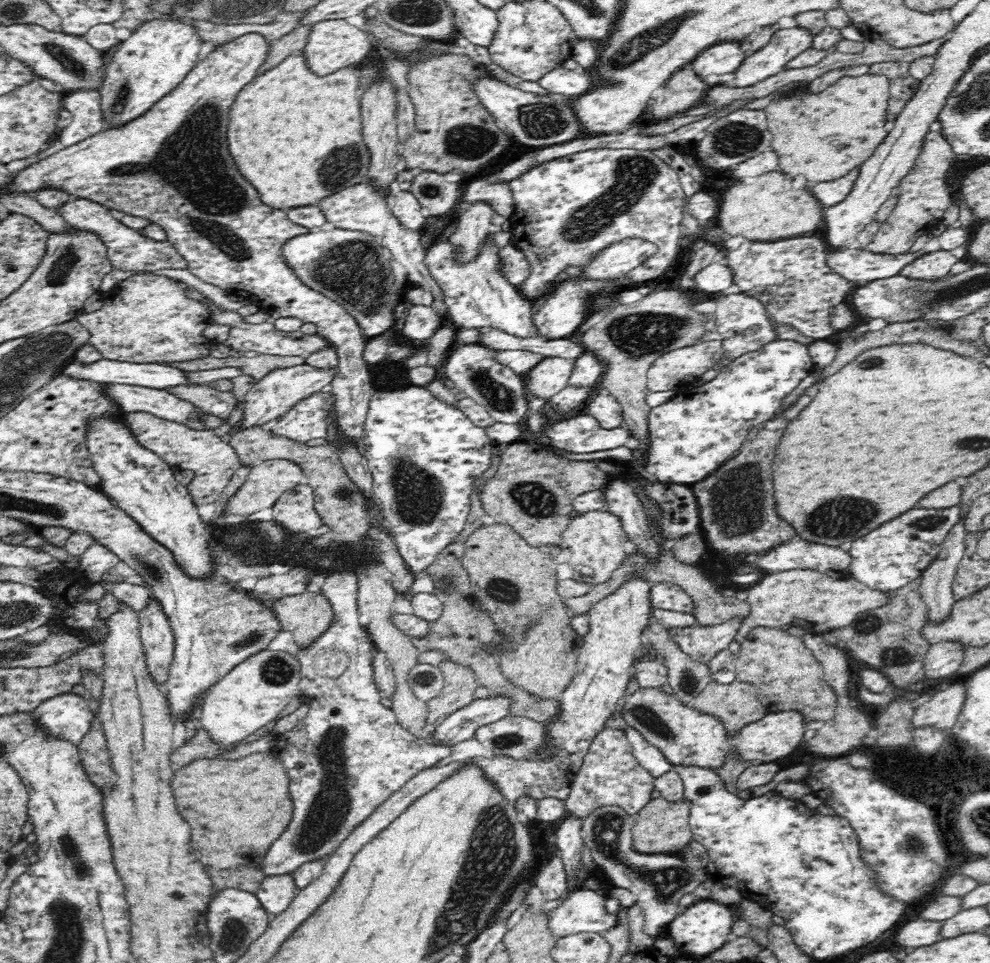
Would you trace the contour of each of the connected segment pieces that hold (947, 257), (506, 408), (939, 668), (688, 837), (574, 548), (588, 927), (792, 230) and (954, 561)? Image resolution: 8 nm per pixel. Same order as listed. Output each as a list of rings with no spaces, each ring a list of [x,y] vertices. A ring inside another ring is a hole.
[[[939,249],[916,258],[908,266],[904,266],[901,274],[918,280],[934,280],[950,274],[950,268],[958,261],[959,259],[950,251]]]
[[[454,340],[445,355],[442,367],[446,378],[451,380],[457,389],[484,406],[494,422],[516,424],[528,416],[528,400],[525,384],[521,375],[511,368],[494,361],[496,351],[477,343],[460,343]]]
[[[938,642],[929,645],[924,659],[924,676],[928,680],[938,680],[956,674],[963,663],[963,650],[959,642]]]
[[[663,797],[649,801],[649,804],[635,816],[631,829],[634,849],[642,854],[671,853],[676,854],[693,842],[693,832],[689,827],[691,802],[685,798],[668,801]]]
[[[607,510],[577,514],[571,518],[570,524],[561,537],[576,571],[573,579],[590,584],[592,587],[606,582],[612,573],[622,566],[622,562],[627,556],[624,553],[624,544],[628,542],[629,538],[624,532],[621,520]]]
[[[576,888],[550,912],[548,928],[556,938],[582,932],[604,934],[614,928],[617,915],[606,913],[607,896],[591,889]]]
[[[779,170],[754,178],[728,181],[728,189],[720,201],[715,219],[724,236],[744,236],[752,242],[812,234],[822,222],[823,206],[813,195],[811,187],[796,190],[792,178]]]
[[[958,520],[946,539],[938,556],[921,574],[918,595],[929,608],[928,617],[932,623],[942,622],[952,610],[955,603],[952,584],[956,576],[956,568],[965,553],[964,520]]]

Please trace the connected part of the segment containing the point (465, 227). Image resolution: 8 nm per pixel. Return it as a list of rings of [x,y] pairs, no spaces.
[[[475,201],[472,206],[460,216],[457,220],[457,225],[452,231],[452,234],[447,238],[450,244],[457,246],[459,251],[455,254],[455,260],[457,262],[470,262],[478,256],[480,248],[484,246],[484,240],[486,236],[493,232],[493,226],[491,224],[491,218],[494,216],[495,210],[484,201]]]

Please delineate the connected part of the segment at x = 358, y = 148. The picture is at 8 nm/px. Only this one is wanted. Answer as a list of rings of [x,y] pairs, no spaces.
[[[303,54],[298,56],[288,56],[284,58],[280,64],[276,64],[276,68],[264,72],[262,75],[257,75],[253,82],[250,82],[238,92],[240,96],[233,102],[232,110],[230,110],[230,124],[228,124],[227,145],[232,154],[232,158],[236,160],[236,166],[240,170],[240,174],[252,184],[252,186],[259,192],[262,202],[270,208],[277,208],[278,210],[288,210],[288,208],[296,208],[296,206],[314,206],[326,196],[332,196],[334,192],[340,192],[344,188],[356,186],[360,182],[367,180],[369,169],[369,150],[363,139],[363,126],[361,122],[361,81],[355,67],[346,67],[336,70],[332,74],[326,76],[316,76],[308,67]]]

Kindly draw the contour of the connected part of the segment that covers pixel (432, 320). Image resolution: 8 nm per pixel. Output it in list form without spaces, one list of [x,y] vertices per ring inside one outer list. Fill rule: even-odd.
[[[428,305],[409,307],[408,316],[402,326],[404,334],[411,343],[426,343],[442,324],[441,317]]]

